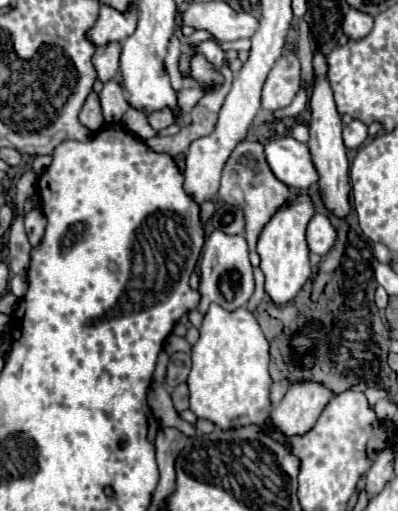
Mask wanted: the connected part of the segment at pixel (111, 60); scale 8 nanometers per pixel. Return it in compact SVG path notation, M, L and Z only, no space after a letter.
M108 43L108 45L96 47L96 53L92 57L92 65L94 65L96 75L102 83L114 79L118 73L118 65L120 65L120 45Z

